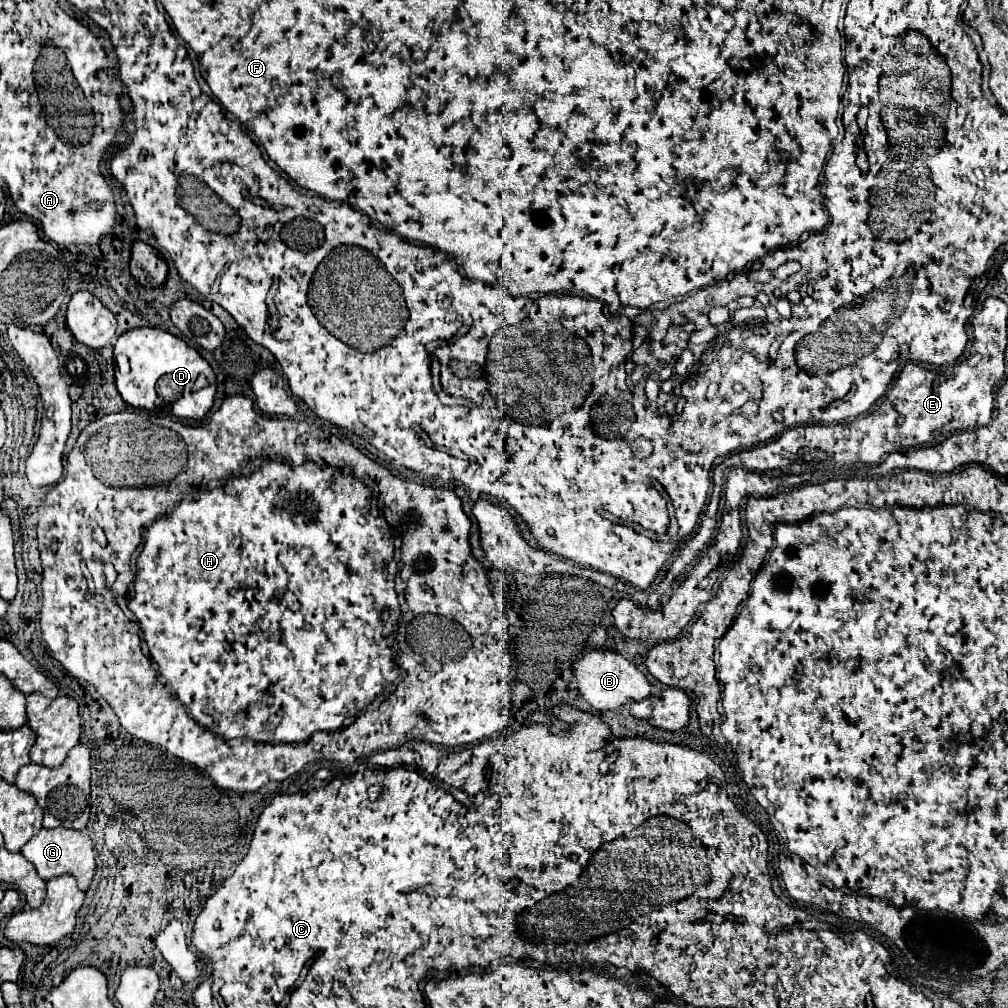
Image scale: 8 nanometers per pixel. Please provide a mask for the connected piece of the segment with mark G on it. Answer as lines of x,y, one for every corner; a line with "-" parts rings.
55,827
55,829
41,829
35,837
31,837
31,841
21,849
23,857
27,861
31,861
37,869
37,873
47,881
51,877
57,875
65,875
71,873
77,883
79,889
87,891
91,877
95,873
95,857
93,857
93,845
91,845
91,837
89,833
83,831
73,831
73,829
65,829
65,827

